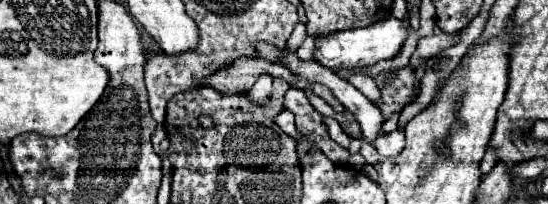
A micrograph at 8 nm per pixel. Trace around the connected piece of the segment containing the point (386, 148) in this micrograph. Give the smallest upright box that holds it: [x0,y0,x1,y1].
[374,129,404,157]

